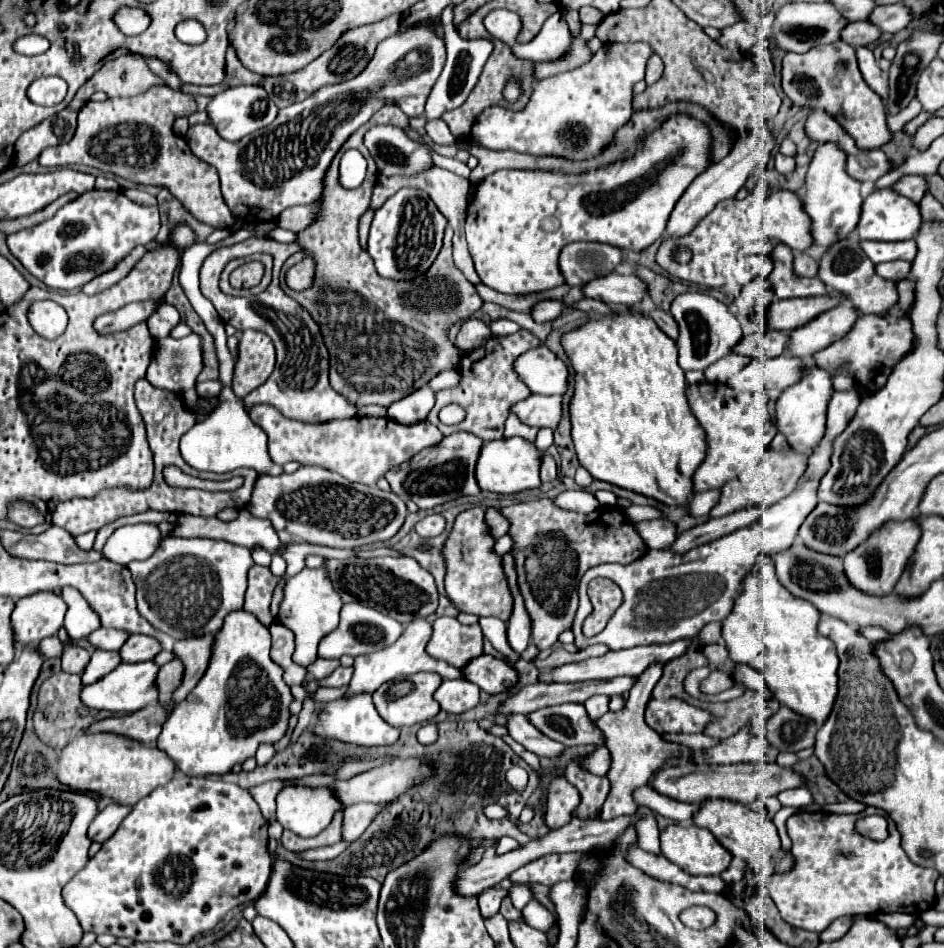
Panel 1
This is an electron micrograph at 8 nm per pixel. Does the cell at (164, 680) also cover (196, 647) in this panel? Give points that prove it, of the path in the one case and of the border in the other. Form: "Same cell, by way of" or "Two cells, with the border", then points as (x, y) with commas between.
Two cells, with the border (164, 701), (166, 699), (169, 699), (170, 695), (182, 684), (182, 677), (184, 674), (183, 663), (179, 659), (175, 658)

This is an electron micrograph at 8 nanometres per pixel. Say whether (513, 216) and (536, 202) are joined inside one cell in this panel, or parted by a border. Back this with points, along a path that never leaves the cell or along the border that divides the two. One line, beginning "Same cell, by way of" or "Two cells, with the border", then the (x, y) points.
Same cell, by way of (527, 212)

